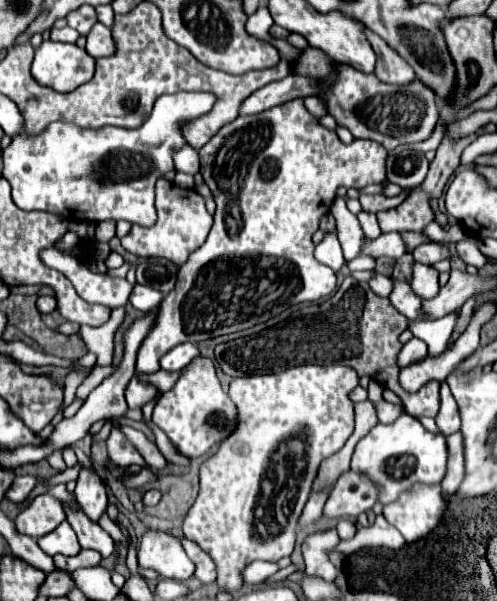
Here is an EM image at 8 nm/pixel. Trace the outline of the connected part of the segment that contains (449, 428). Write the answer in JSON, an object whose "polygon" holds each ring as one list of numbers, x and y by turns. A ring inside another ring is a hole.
{"polygon":[[441,382,441,410,439,410,439,418,435,418,435,422,445,436,455,434,461,428,459,406,457,406,455,398,451,396,451,390,445,382]]}

